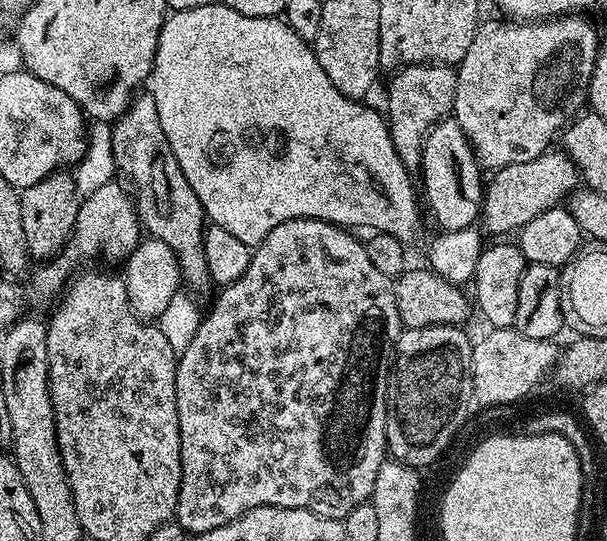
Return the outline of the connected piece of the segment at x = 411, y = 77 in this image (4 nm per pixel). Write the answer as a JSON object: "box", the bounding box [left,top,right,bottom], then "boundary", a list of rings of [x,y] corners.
{"box":[385,64,457,170],"boundary":[[[407,64],[389,77],[385,111],[388,113],[390,137],[406,168],[414,170],[421,165],[422,147],[428,134],[435,124],[453,113],[457,77],[457,71],[445,64]]]}

